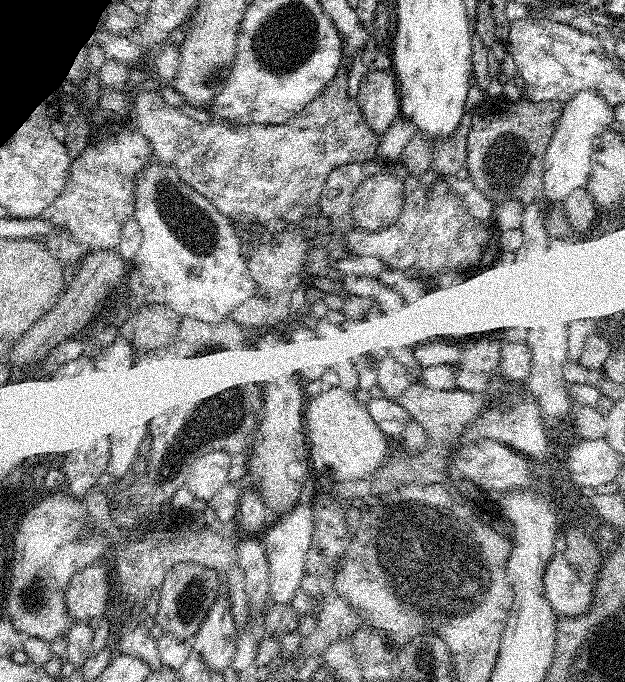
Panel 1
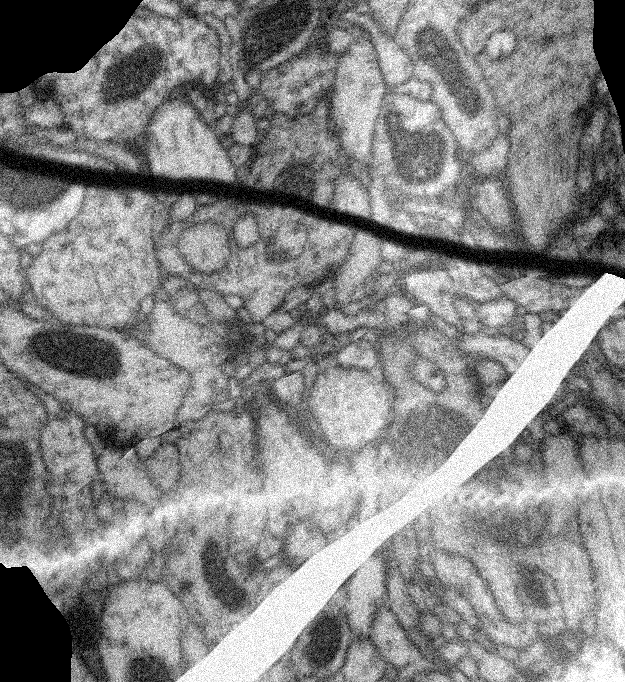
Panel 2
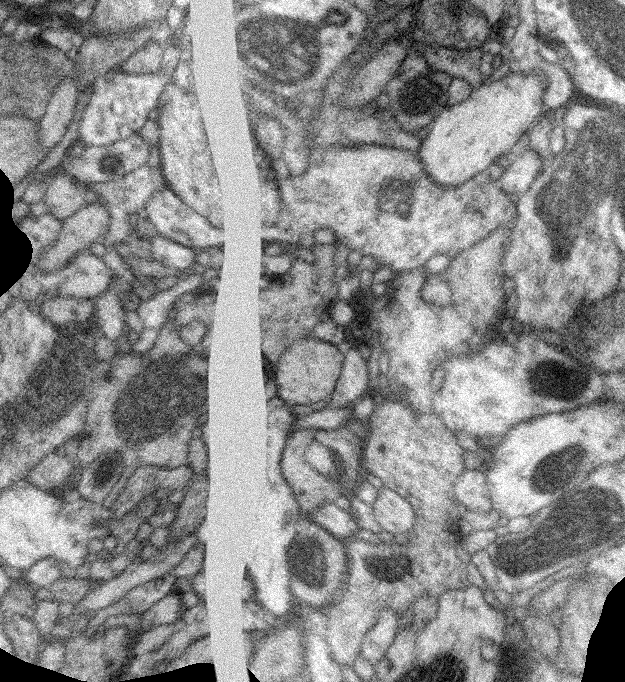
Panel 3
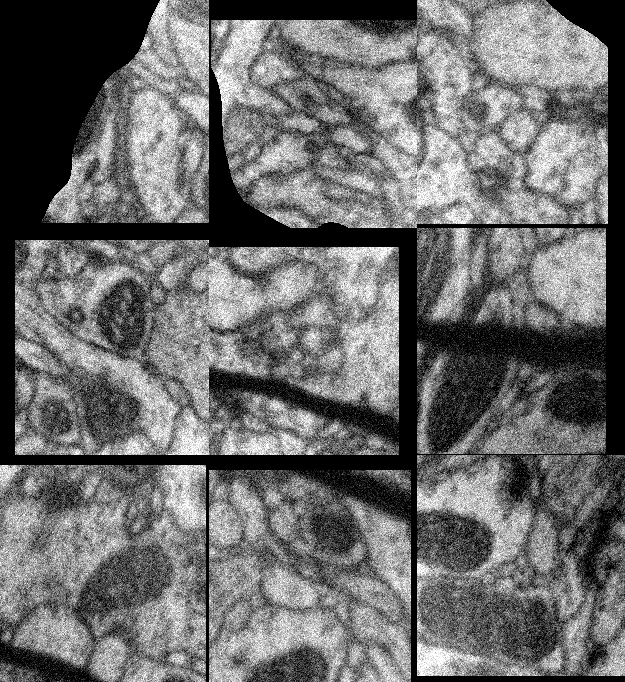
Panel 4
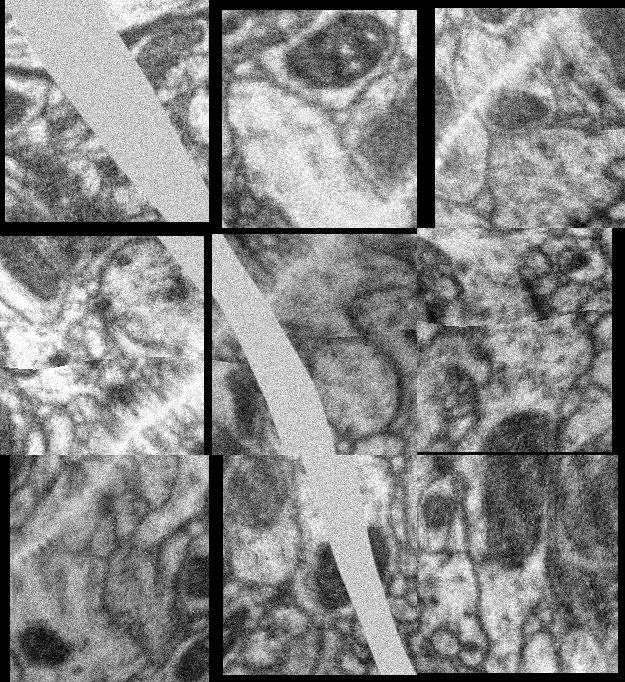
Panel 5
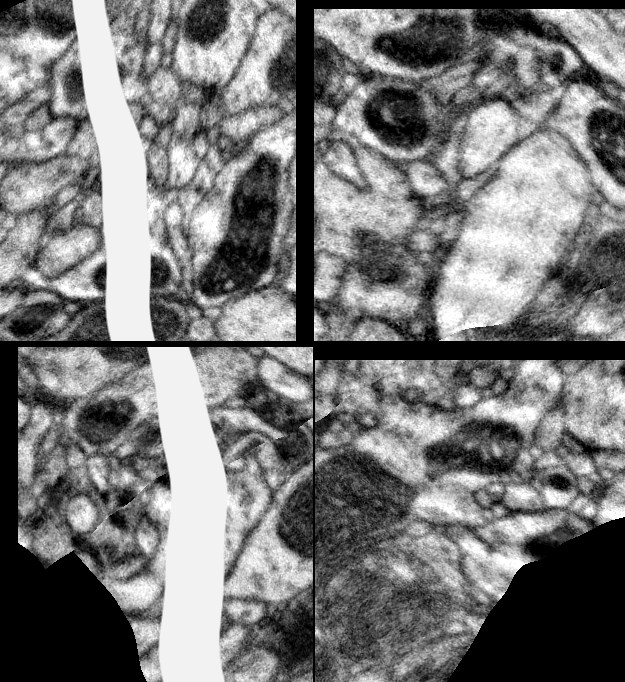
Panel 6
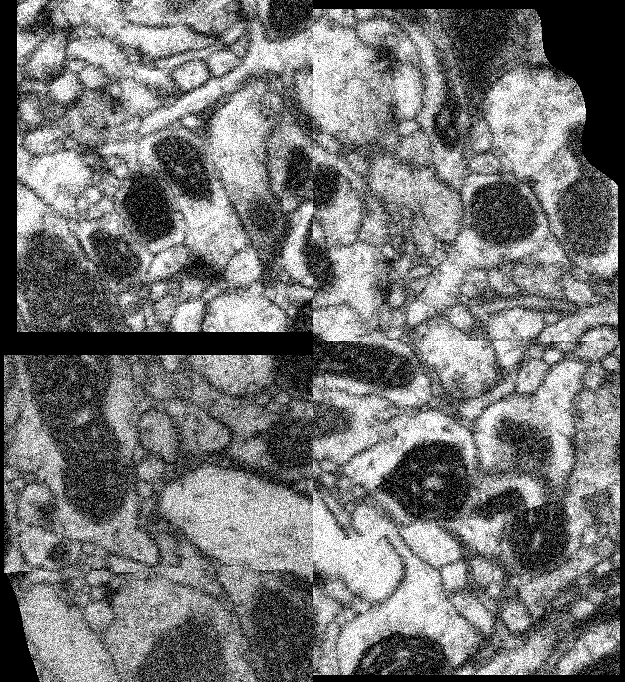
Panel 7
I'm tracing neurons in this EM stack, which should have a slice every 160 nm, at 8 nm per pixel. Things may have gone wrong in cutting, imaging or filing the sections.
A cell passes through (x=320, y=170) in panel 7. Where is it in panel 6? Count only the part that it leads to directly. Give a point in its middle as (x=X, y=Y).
(x=74, y=246)

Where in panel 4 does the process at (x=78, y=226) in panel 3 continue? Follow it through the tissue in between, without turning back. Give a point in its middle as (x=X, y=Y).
(x=495, y=151)

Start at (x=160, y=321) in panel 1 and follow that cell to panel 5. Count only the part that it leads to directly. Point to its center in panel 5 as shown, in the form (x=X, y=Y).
(x=60, y=429)

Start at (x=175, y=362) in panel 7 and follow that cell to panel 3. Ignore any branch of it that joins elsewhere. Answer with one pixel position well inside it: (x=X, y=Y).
(x=268, y=527)

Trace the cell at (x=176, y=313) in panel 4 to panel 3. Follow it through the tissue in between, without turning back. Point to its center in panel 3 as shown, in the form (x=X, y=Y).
(x=193, y=169)

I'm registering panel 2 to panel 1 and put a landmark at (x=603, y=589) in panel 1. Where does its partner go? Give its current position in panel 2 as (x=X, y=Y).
(x=622, y=431)

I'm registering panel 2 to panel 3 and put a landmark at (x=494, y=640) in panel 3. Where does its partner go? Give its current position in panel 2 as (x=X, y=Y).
(x=106, y=622)

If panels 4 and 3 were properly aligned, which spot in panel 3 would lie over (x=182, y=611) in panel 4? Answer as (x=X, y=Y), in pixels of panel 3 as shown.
(x=138, y=455)

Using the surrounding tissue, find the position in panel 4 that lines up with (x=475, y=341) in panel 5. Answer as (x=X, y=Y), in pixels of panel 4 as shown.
(x=105, y=498)

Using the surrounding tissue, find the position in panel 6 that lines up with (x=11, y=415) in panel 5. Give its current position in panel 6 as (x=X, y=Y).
(x=134, y=63)

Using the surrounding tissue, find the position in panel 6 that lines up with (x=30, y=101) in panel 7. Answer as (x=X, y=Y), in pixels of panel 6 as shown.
(x=114, y=559)

